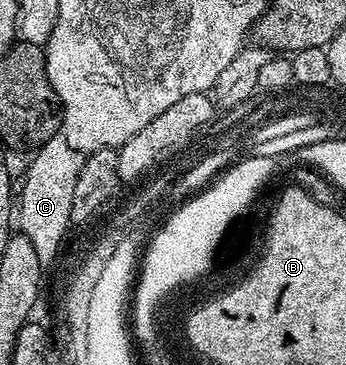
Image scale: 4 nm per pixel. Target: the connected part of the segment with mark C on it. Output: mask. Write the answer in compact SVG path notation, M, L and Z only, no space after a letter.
M56 133L50 141L37 147L27 160L24 180L18 187L18 231L30 237L30 245L34 245L41 265L55 264L61 254L66 237L64 225L67 223L68 206L72 202L74 185L77 184L84 158L81 151L74 149L63 134Z

